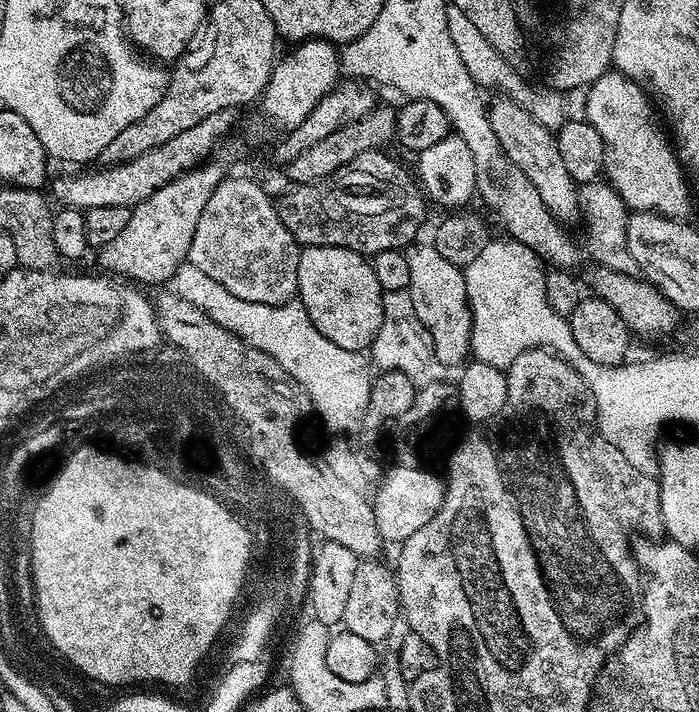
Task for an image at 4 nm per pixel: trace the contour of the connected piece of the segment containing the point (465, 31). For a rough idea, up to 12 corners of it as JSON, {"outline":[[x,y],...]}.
{"outline":[[449,3],[450,38],[476,86],[557,132],[565,95],[521,80],[474,22]]}

